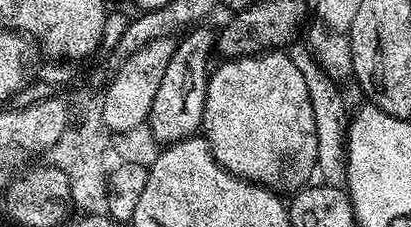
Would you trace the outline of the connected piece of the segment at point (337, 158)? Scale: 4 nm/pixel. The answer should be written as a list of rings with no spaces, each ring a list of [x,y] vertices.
[[[293,43],[286,52],[292,64],[300,70],[300,74],[307,85],[308,98],[315,117],[317,134],[317,173],[321,174],[323,183],[329,186],[345,185],[346,180],[346,127],[349,125],[350,114],[346,112],[346,102],[339,88],[339,83],[323,70],[313,51],[307,43]]]

